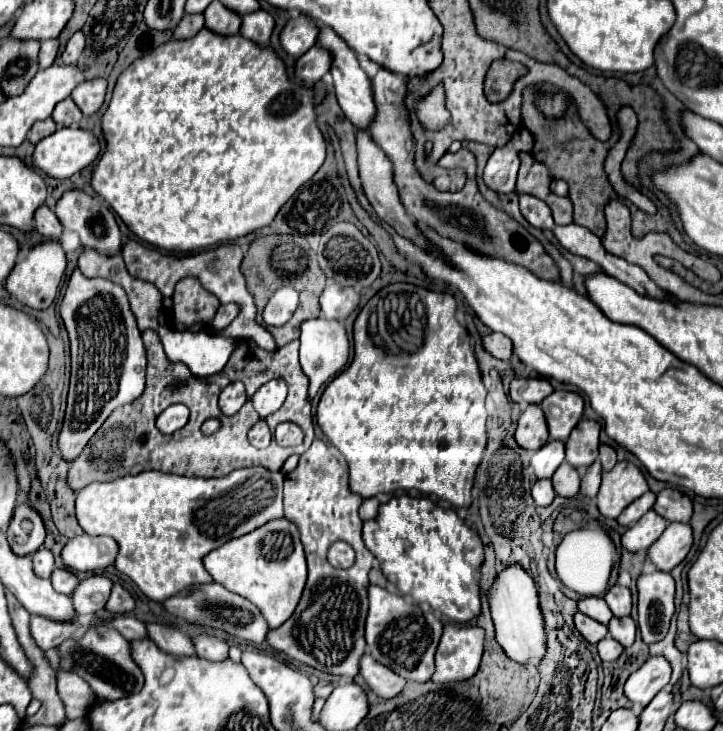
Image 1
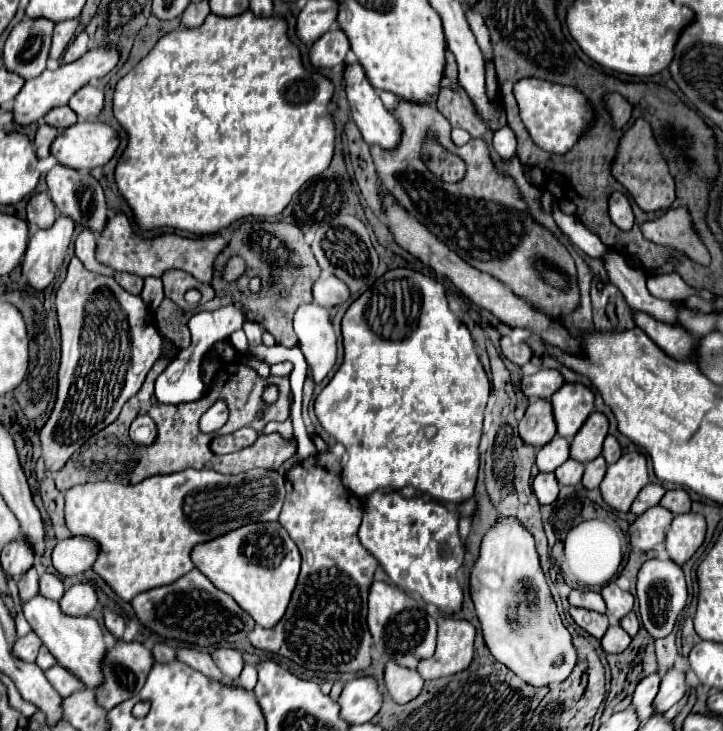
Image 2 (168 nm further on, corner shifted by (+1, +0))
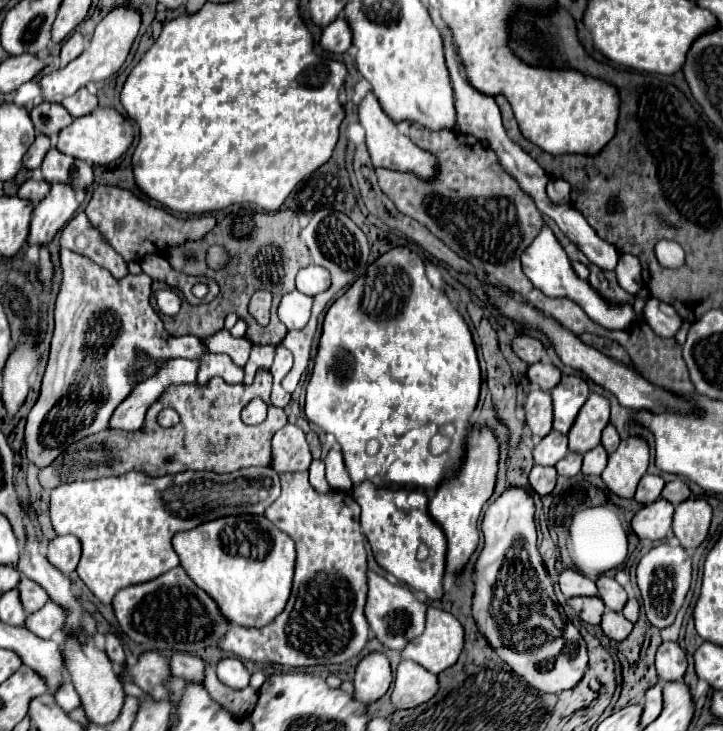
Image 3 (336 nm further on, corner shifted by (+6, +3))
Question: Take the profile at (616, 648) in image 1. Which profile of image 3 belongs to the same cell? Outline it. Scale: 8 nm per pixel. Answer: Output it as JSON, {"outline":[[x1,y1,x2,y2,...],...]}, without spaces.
{"outline":[[612,610,604,612,600,626,610,640,624,640,632,630,632,622,628,622,622,612,612,612]]}

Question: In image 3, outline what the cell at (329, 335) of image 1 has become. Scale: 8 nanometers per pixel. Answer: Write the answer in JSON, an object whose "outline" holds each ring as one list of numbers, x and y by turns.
{"outline":[[292,290,282,296,278,304,278,318,286,328,304,328,310,318,312,298,304,296,298,290]]}

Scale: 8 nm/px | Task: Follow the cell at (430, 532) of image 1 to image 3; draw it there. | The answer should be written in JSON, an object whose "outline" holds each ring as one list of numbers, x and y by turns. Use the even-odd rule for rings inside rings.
{"outline":[[362,482,358,488,352,488,352,498,362,508,362,530,372,546,376,562,390,574,394,574,400,582,408,584,410,588,426,592,428,598,438,600,442,598,442,576,446,564,446,538,438,524,428,514,428,496,420,490,406,490,406,488,390,488,390,486,376,486,372,482],[426,542,430,554,426,560,418,560,416,552,418,546]]}

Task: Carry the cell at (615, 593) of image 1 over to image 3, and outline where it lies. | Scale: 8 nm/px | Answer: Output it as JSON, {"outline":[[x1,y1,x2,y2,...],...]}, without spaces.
{"outline":[[600,576,596,580,596,586,598,586,598,596,606,604,606,608,610,608,614,612,620,612,624,608,626,600,628,600,628,594,626,594,626,590,614,578]]}

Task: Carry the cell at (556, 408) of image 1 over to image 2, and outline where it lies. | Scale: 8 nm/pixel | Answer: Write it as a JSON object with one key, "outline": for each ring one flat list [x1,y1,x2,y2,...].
{"outline":[[565,383,551,397,553,417,557,423,557,433,571,441,575,433,581,429,589,413,593,411,593,393,583,385]]}

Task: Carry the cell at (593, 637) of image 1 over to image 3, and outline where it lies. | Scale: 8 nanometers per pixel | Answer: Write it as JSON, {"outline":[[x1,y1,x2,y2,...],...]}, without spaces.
{"outline":[[578,596,578,598,570,598,568,604,580,614,580,618,588,624,598,624,604,612,604,602,600,600,600,596]]}

